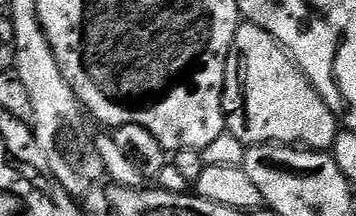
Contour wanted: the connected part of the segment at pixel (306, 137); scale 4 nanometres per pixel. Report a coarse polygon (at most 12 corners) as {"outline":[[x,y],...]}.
{"outline":[[241,23],[224,79],[245,146],[331,149],[338,117],[287,48]]}

